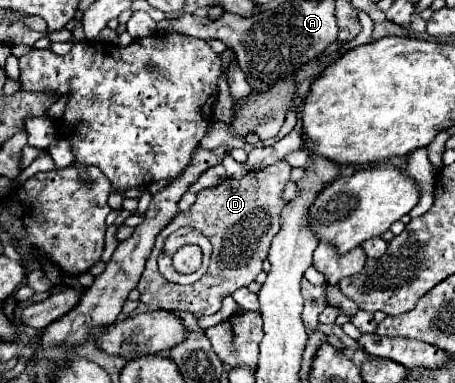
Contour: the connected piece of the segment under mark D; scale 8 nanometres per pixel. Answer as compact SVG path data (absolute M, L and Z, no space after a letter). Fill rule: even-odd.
M277 162L263 170L251 170L241 180L225 180L219 186L205 188L197 194L195 204L187 212L179 212L173 222L159 232L157 242L147 258L145 272L137 284L137 290L141 292L141 302L151 304L161 310L183 310L197 316L203 314L215 314L221 306L221 300L225 296L231 296L237 288L249 286L261 272L261 264L267 258L269 246L273 236L279 232L279 212L287 204L281 200L281 190L285 188L291 174L291 166L287 162ZM181 226L191 226L199 232L203 232L211 244L213 254L209 262L207 274L199 278L199 282L193 282L189 286L179 286L173 282L167 282L159 268L157 268L157 256L161 252L161 246L165 242L165 236L175 232Z

